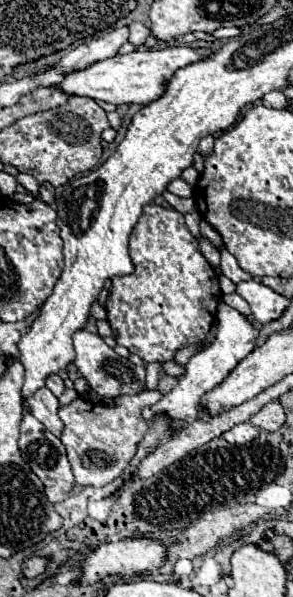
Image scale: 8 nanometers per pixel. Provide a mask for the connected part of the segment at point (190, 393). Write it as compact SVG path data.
M223 300L217 306L217 322L219 322L219 326L217 326L215 340L209 346L205 346L201 352L197 352L187 362L185 374L181 376L181 380L177 382L177 386L159 404L147 406L143 410L143 418L145 420L153 420L155 416L165 414L165 416L169 416L171 426L173 426L173 422L181 422L183 424L183 422L201 418L201 414L203 414L203 404L201 404L203 396L209 390L217 388L229 376L229 372L255 348L255 340L257 340L257 334L259 334L257 328L255 328L255 324L247 322L243 314L239 314L235 308L227 306Z

